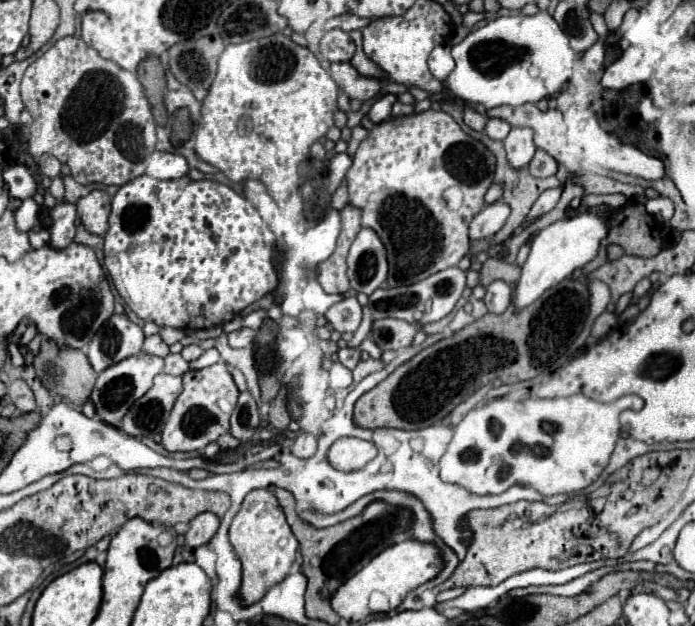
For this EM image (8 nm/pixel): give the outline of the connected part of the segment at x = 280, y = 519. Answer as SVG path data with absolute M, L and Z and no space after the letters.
M254 489L246 495L238 515L230 525L228 535L242 563L242 585L238 591L238 599L242 607L248 607L262 599L272 585L280 583L288 575L298 553L298 541L292 535L276 497L268 489Z

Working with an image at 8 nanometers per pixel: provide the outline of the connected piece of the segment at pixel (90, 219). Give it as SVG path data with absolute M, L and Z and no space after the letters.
M92 191L86 197L80 197L76 201L78 217L88 233L92 235L104 235L108 229L108 217L110 217L110 195L106 191Z

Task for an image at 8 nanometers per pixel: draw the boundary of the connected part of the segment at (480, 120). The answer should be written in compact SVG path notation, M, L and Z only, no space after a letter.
M466 107L464 109L464 123L474 129L474 131L484 131L484 125L486 125L486 117L480 115L478 111L474 111L472 107Z

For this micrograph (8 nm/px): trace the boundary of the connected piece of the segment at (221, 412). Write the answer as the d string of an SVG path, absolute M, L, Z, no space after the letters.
M224 361L206 369L188 371L182 375L184 389L178 395L170 419L162 431L162 445L168 451L202 451L208 443L216 441L230 429L230 415L238 399L238 387Z

